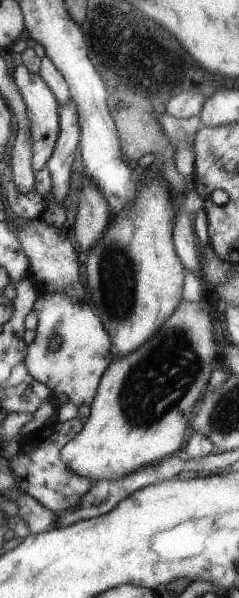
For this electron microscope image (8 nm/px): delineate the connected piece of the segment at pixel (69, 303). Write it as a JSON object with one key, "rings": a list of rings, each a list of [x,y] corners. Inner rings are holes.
{"rings":[[[58,291],[38,293],[32,311],[38,323],[34,339],[25,350],[24,366],[28,374],[52,394],[64,393],[76,407],[90,406],[100,377],[113,359],[110,341],[102,329],[102,323],[86,302],[76,301]],[[50,339],[56,344],[54,349],[50,349]]]}

